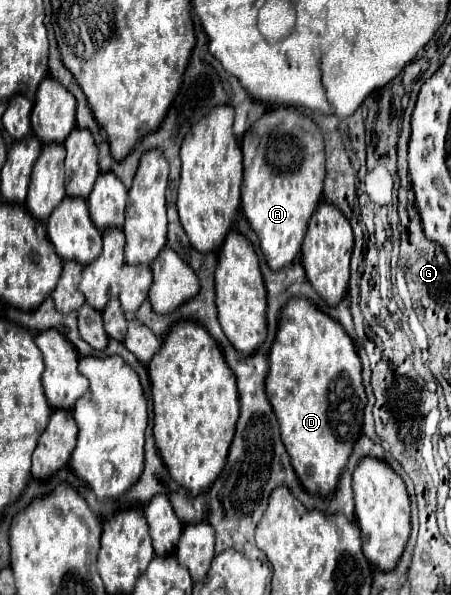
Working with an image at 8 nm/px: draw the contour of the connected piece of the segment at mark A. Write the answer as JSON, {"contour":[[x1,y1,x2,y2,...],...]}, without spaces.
{"contour":[[279,107,265,113,259,121,251,125,251,129,245,133,241,141,241,151,243,151,243,165,245,165,245,177,241,187,241,209,251,229,257,233,261,241,261,251,267,259,267,265,273,271,279,271,291,265,293,259,299,255,307,223,313,211,317,209,317,203,321,201,323,179,325,179,323,137,317,125,309,117,303,117,293,107]]}

